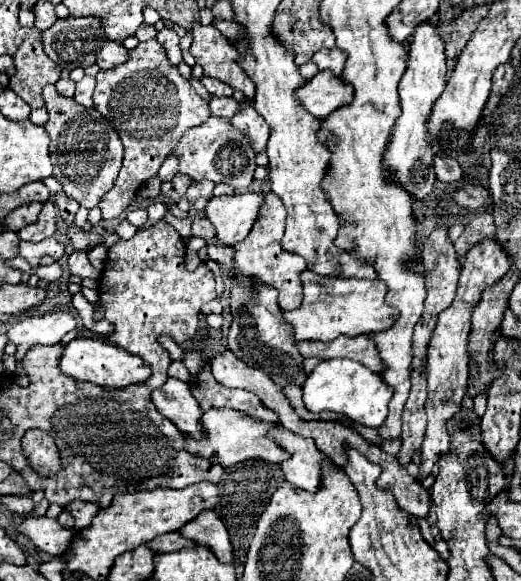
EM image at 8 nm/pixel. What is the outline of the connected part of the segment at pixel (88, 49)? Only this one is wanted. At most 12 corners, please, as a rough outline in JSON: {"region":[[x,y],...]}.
{"region":[[97,18],[57,20],[43,50],[65,70],[95,64]]}

